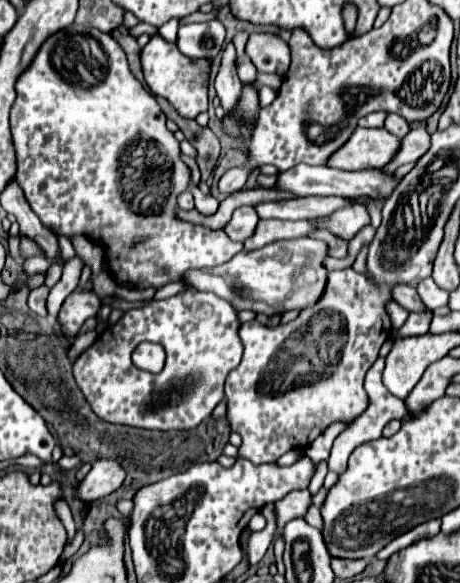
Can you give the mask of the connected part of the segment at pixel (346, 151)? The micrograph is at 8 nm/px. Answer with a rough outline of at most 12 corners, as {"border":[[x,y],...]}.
{"border":[[357,126],[327,158],[339,170],[379,168],[399,138],[385,128]]}

